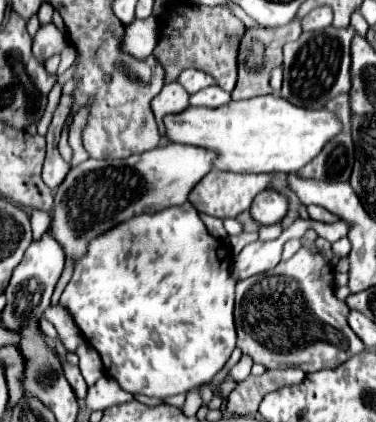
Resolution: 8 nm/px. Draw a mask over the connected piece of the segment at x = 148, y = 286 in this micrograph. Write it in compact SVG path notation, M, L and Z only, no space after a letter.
M191 203L169 207L153 215L137 215L123 225L113 227L109 233L99 235L89 243L87 255L77 263L73 277L69 285L65 287L61 295L61 305L73 315L75 323L79 325L85 339L97 349L97 353L103 359L105 373L113 377L119 387L131 395L147 395L147 397L171 397L177 393L187 393L189 389L195 389L203 383L211 383L211 379L223 369L223 365L229 361L237 333L235 333L235 319L233 319L233 307L235 307L235 279L231 279L231 251L227 251L227 245L215 237L209 235L203 221L199 219L199 213L195 213L195 207Z

